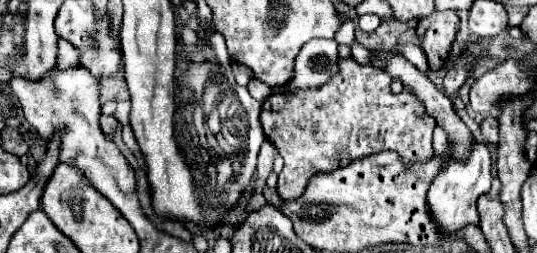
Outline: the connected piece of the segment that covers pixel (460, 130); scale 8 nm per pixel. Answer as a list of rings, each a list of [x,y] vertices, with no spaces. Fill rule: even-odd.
[[[371,52],[371,58],[381,58],[381,60],[385,62],[383,72],[387,72],[393,80],[399,80],[405,88],[409,88],[409,90],[425,104],[427,114],[433,116],[433,118],[437,120],[437,124],[447,132],[449,140],[453,140],[453,158],[461,160],[461,156],[465,156],[465,150],[469,150],[469,144],[473,142],[473,136],[471,136],[469,128],[463,124],[463,120],[457,116],[451,98],[449,98],[445,92],[441,92],[441,90],[439,90],[439,88],[437,88],[421,70],[417,70],[407,58],[395,56],[395,54],[391,54],[391,52]]]

